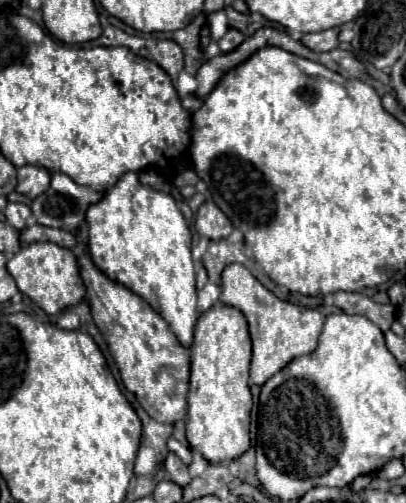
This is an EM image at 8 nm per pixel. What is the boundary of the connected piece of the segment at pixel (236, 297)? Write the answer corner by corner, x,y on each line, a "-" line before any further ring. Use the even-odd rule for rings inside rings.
231,264
223,272
223,304
239,308
249,324
249,334
253,340
249,383
265,384
273,374
285,368
293,358
311,354
319,344
319,334
325,317
317,308
300,306
289,301
279,300
269,292
243,264

